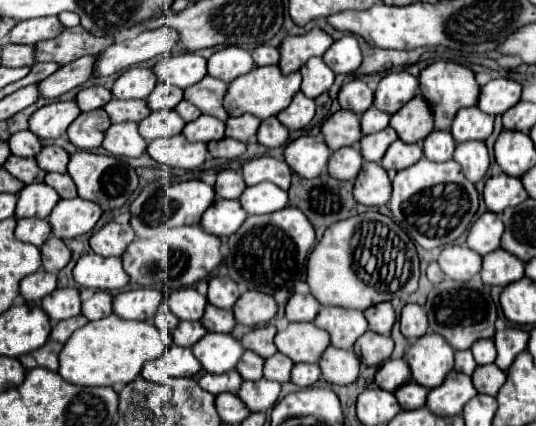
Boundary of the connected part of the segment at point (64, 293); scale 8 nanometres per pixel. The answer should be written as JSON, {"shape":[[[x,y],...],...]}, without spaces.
{"shape":[[[58,288],[42,300],[42,310],[50,316],[52,324],[80,314],[80,294],[74,288]]]}

